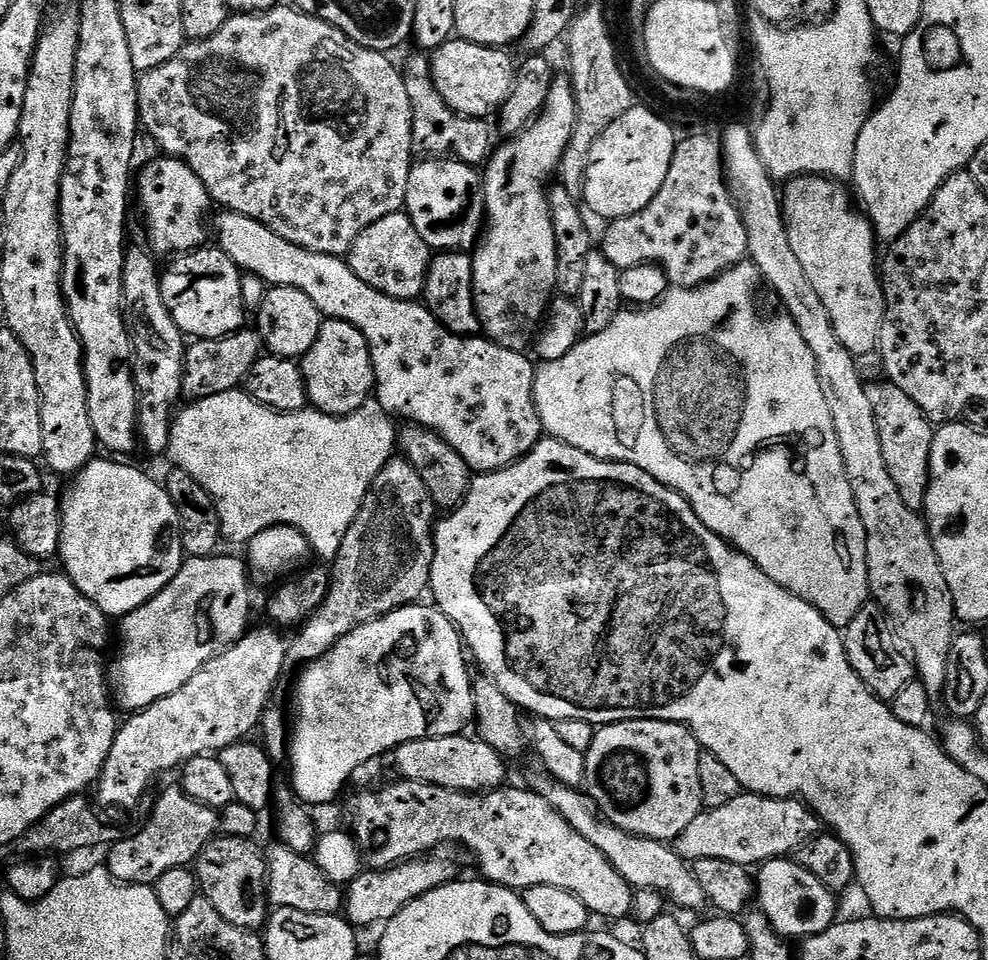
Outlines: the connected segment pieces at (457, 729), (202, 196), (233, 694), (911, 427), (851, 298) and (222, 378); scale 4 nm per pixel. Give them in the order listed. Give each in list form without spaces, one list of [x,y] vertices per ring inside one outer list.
[[[424,602],[408,604],[405,608],[394,610],[385,616],[379,616],[369,624],[358,626],[350,634],[341,638],[331,651],[327,652],[321,660],[313,660],[303,669],[300,681],[296,684],[296,724],[290,728],[290,760],[292,756],[292,772],[296,775],[294,791],[305,805],[328,804],[348,784],[348,779],[359,770],[363,764],[376,760],[380,755],[391,754],[395,748],[415,740],[426,738],[446,738],[458,736],[465,731],[469,723],[473,723],[476,715],[476,698],[474,695],[474,676],[468,673],[466,657],[466,645],[461,637],[459,628],[444,617],[443,612],[435,606],[427,608]]]
[[[159,158],[152,160],[144,169],[139,169],[138,184],[140,180],[140,208],[144,211],[144,228],[148,231],[146,244],[157,257],[167,258],[183,256],[186,252],[194,252],[205,247],[210,240],[210,216],[208,220],[208,208],[213,207],[211,196],[206,186],[202,186],[202,178],[190,170],[181,160],[171,158]]]
[[[275,627],[256,628],[245,632],[238,643],[232,645],[221,654],[215,656],[182,690],[154,702],[144,711],[129,715],[128,721],[121,723],[116,729],[114,746],[110,746],[108,760],[100,772],[98,789],[100,800],[106,807],[132,808],[144,796],[144,791],[152,784],[155,776],[168,772],[171,768],[179,769],[188,760],[205,754],[218,754],[226,746],[247,740],[259,729],[260,719],[265,708],[269,707],[272,691],[280,680],[284,668],[289,667],[288,645],[284,640],[285,633]]]
[[[890,382],[884,384],[868,384],[870,406],[874,406],[874,419],[878,422],[878,439],[882,442],[882,458],[886,458],[886,470],[890,470],[890,478],[894,478],[894,486],[898,486],[898,494],[902,494],[902,502],[910,506],[912,512],[924,512],[927,502],[928,475],[930,474],[930,450],[934,426],[914,406],[913,400],[898,386]]]
[[[797,176],[789,179],[787,184],[788,189],[782,192],[782,211],[786,234],[790,238],[790,250],[794,250],[798,262],[802,262],[802,270],[806,270],[810,286],[814,286],[818,298],[822,299],[822,304],[830,314],[839,342],[852,356],[863,358],[877,349],[885,316],[884,285],[878,271],[878,256],[876,260],[878,237],[872,222],[867,215],[858,211],[850,192],[848,197],[847,190],[840,185],[843,183],[835,179],[827,176]]]
[[[241,330],[233,336],[213,340],[196,340],[187,345],[184,354],[183,399],[188,402],[202,400],[207,396],[239,389],[247,381],[252,368],[262,355],[259,331]]]

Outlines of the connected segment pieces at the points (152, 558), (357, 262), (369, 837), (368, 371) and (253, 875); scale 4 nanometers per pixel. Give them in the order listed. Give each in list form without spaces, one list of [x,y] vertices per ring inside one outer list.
[[[93,458],[81,472],[76,473],[74,479],[69,483],[73,484],[65,490],[64,496],[62,495],[62,499],[59,501],[61,534],[58,560],[64,563],[63,575],[72,580],[74,586],[78,586],[80,593],[86,598],[90,598],[90,602],[94,602],[94,606],[101,608],[105,616],[123,618],[129,616],[134,610],[138,610],[138,606],[153,600],[171,582],[174,574],[178,574],[178,570],[184,565],[186,557],[182,546],[182,538],[180,537],[178,510],[174,510],[174,502],[170,502],[170,494],[164,488],[163,483],[159,479],[151,480],[142,469],[131,468],[128,462],[117,462],[112,458],[104,458],[108,460],[100,459]]]
[[[401,210],[362,230],[346,259],[354,274],[358,274],[366,286],[374,286],[374,290],[390,298],[419,301],[424,295],[424,283],[432,257],[426,242],[422,242],[422,234],[414,230],[414,222],[407,211]]]
[[[412,780],[395,782],[381,792],[360,792],[356,804],[348,808],[356,823],[354,835],[360,848],[363,863],[373,872],[387,872],[398,864],[413,858],[432,854],[443,844],[461,844],[476,859],[480,867],[479,875],[489,884],[501,884],[503,888],[523,890],[534,886],[558,886],[566,890],[587,906],[593,917],[605,916],[608,920],[620,920],[632,911],[634,889],[610,866],[610,862],[578,830],[574,830],[537,792],[524,788],[506,786],[492,793],[473,794],[470,792],[451,792],[438,786],[416,784]]]
[[[325,319],[318,330],[314,346],[299,361],[304,371],[304,385],[309,405],[327,416],[350,416],[373,395],[376,375],[372,365],[370,346],[366,338],[350,322]]]
[[[221,835],[204,847],[194,865],[199,891],[206,903],[212,907],[212,911],[222,914],[222,918],[226,918],[226,922],[249,930],[263,929],[270,919],[268,862],[265,849],[263,847],[260,849],[256,843],[255,839],[243,840],[242,838]]]

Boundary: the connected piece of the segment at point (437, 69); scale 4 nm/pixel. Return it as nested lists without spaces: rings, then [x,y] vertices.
[[[453,38],[431,53],[432,81],[442,94],[446,106],[459,116],[475,120],[492,118],[510,98],[515,86],[518,64],[512,61],[511,51],[502,48],[487,48],[469,40]]]

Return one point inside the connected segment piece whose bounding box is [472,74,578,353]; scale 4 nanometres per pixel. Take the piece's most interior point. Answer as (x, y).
(514, 264)

